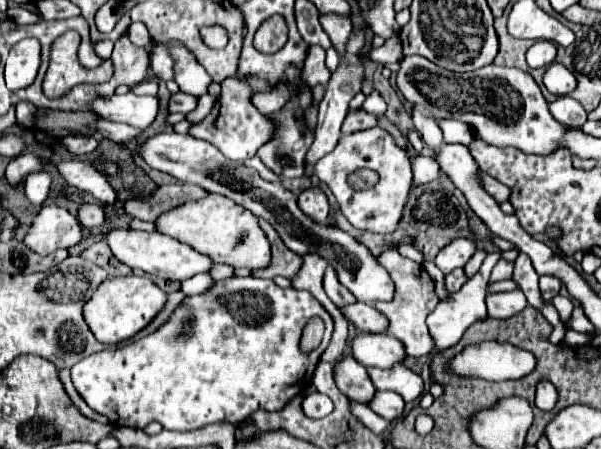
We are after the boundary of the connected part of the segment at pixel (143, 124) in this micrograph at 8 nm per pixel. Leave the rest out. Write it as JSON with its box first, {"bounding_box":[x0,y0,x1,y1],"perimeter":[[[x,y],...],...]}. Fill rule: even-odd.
{"bounding_box":[92,92,158,128],"perimeter":[[[132,92],[124,96],[98,98],[92,104],[92,112],[96,112],[104,120],[124,122],[136,128],[148,128],[158,114],[158,98],[156,96],[136,96]]]}

